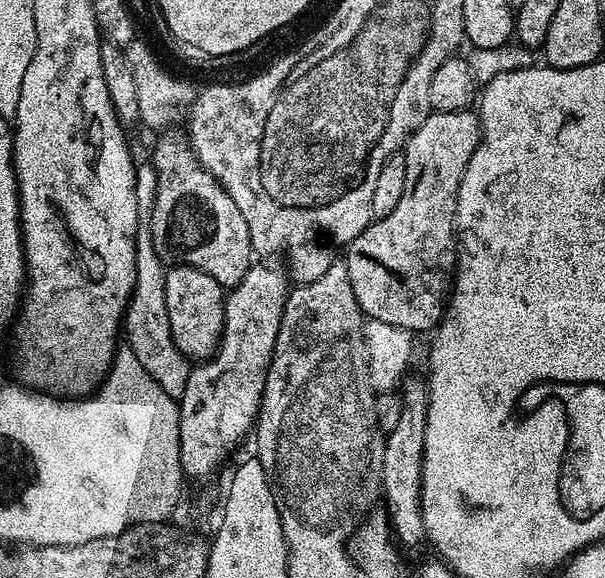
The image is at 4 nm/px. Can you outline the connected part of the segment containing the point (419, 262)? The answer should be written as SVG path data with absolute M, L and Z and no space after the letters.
M431 111L404 145L408 175L404 178L404 194L396 210L374 220L344 249L344 263L356 302L371 320L388 322L388 326L403 328L415 334L429 333L442 321L448 297L452 291L458 262L458 191L464 170L482 140L482 122L477 111Z

